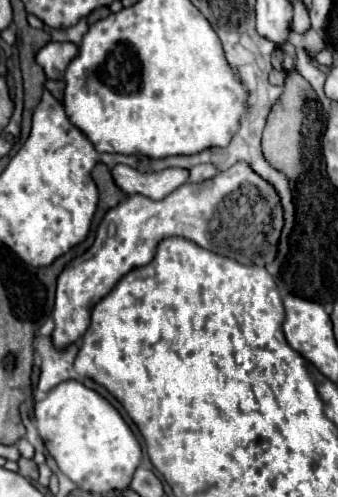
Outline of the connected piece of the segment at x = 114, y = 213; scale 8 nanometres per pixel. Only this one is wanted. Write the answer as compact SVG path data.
M237 162L235 166L231 166L225 172L219 172L215 178L205 180L201 184L183 184L177 190L173 190L167 198L163 200L151 200L147 196L127 196L119 206L111 208L99 228L97 228L97 236L93 246L83 252L81 256L73 258L63 272L57 278L57 292L55 292L55 308L53 308L53 320L55 320L55 330L51 334L51 340L55 342L55 346L59 346L59 350L63 350L63 346L69 346L71 342L77 342L89 326L89 318L91 318L91 310L93 306L105 298L115 284L121 280L121 276L125 276L129 270L145 266L153 260L157 244L169 236L181 236L181 238L189 238L195 244L213 250L221 256L233 258L241 264L257 264L257 266L265 266L269 262L273 262L275 254L277 254L277 242L279 242L279 234L283 228L283 210L281 210L281 202L277 192L271 188L269 182L265 182L261 176L257 176L245 162Z

